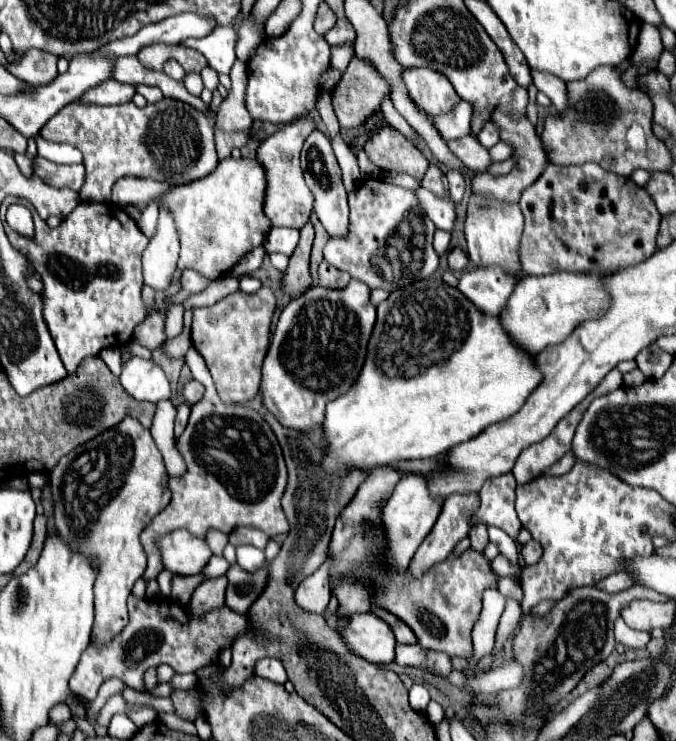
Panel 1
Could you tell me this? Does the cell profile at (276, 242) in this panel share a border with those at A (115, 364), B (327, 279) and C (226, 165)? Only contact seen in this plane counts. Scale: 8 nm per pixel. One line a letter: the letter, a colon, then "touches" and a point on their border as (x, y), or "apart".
A: apart
B: apart
C: touches (266, 236)

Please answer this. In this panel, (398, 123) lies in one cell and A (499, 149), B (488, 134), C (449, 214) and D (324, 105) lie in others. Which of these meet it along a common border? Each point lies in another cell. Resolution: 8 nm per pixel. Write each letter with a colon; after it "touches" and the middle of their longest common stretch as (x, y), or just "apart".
A: apart
B: apart
C: apart
D: apart

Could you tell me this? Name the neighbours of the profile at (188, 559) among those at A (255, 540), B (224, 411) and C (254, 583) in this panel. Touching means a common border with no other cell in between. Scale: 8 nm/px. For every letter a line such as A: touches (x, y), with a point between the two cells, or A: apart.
A: apart
B: touches (172, 532)
C: apart

